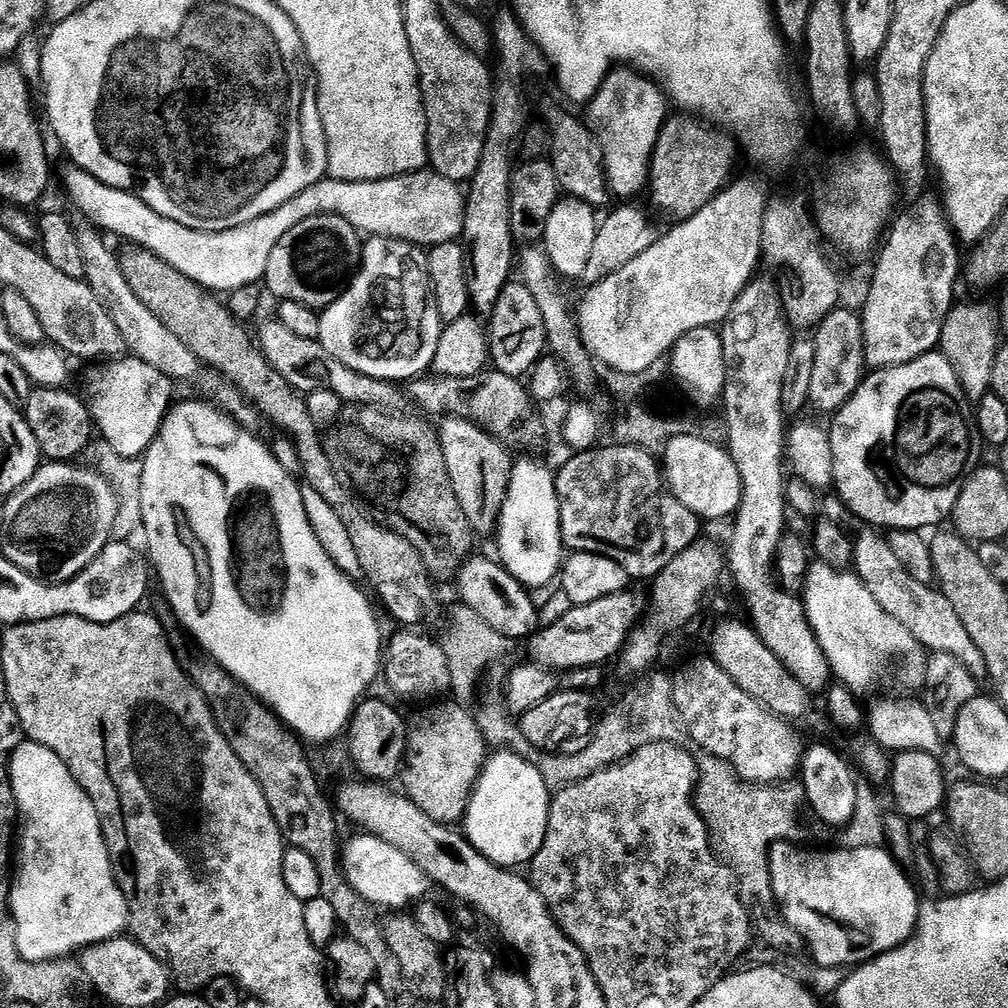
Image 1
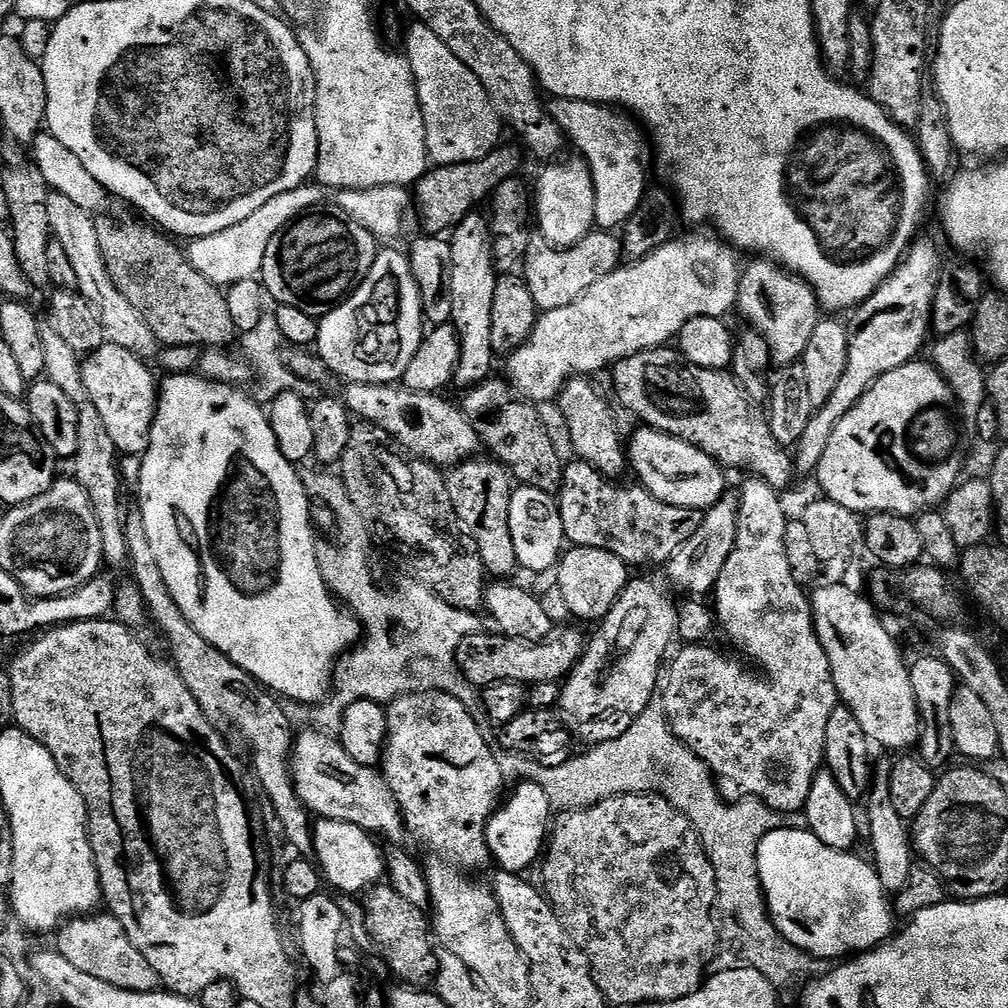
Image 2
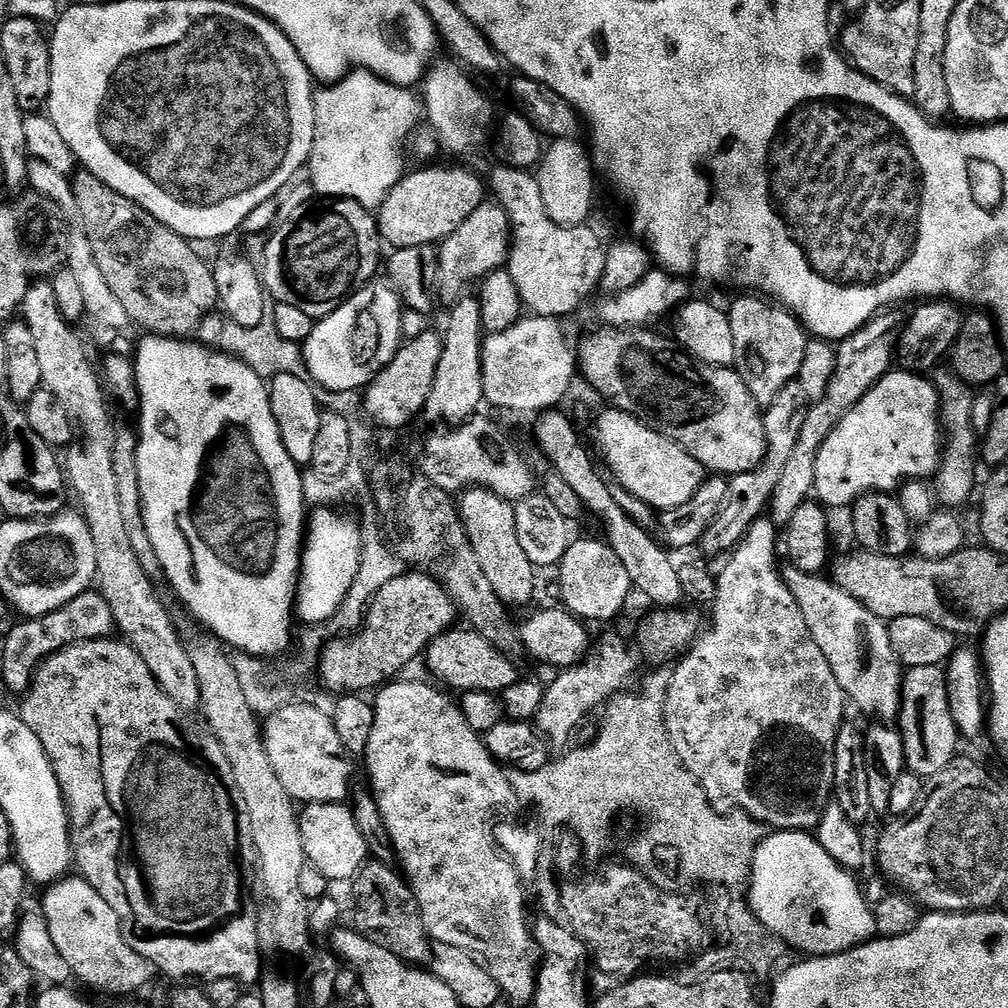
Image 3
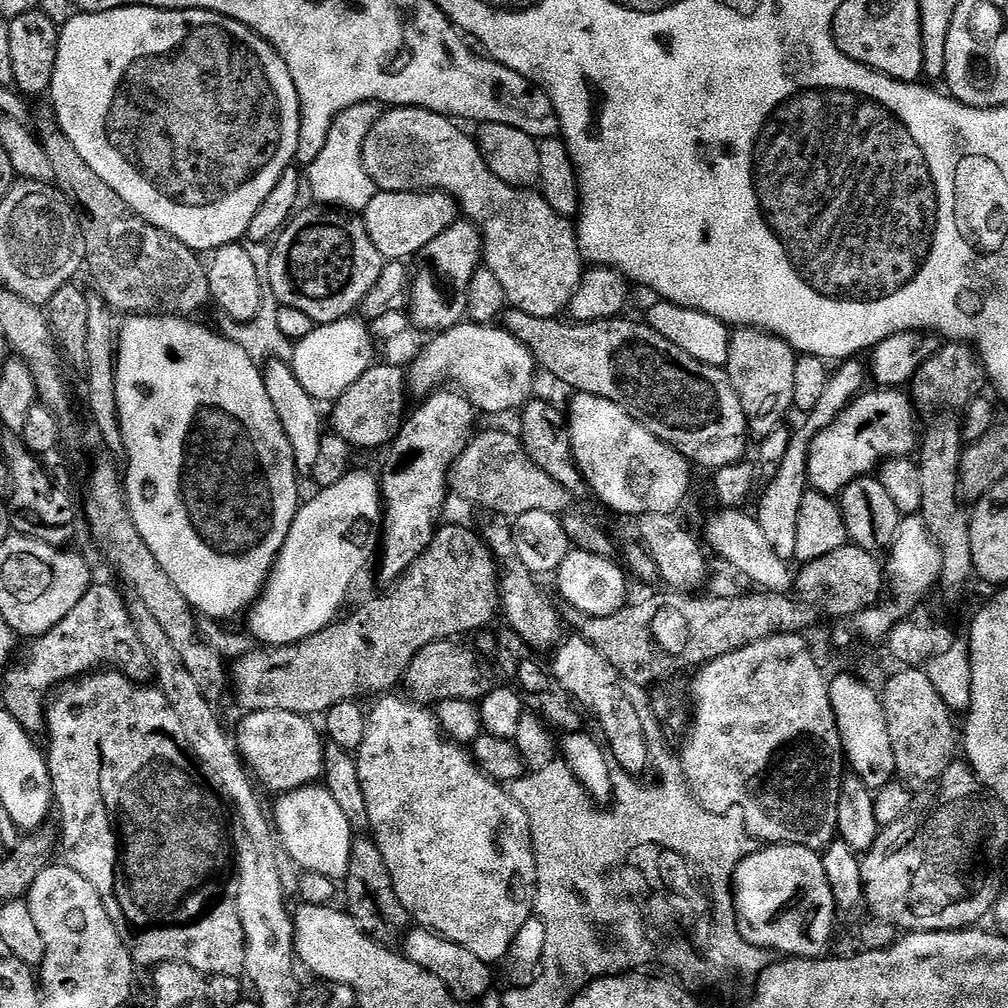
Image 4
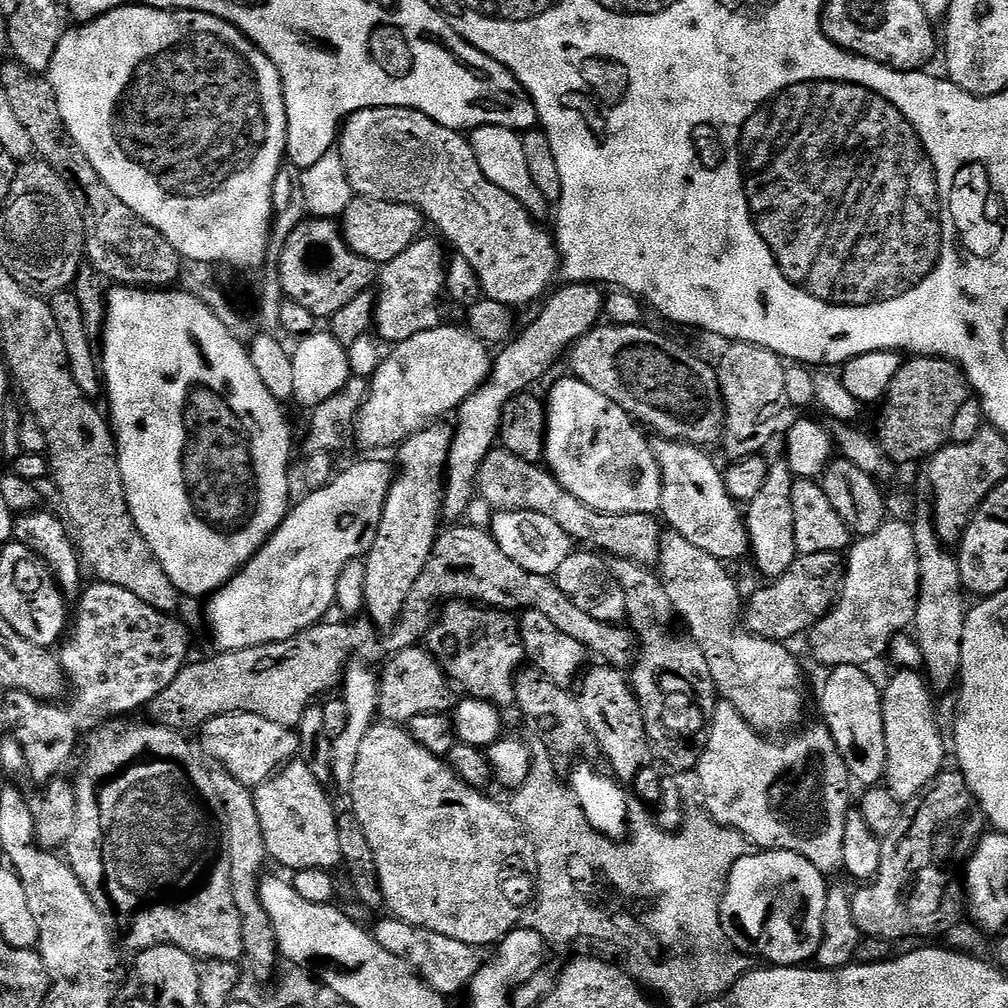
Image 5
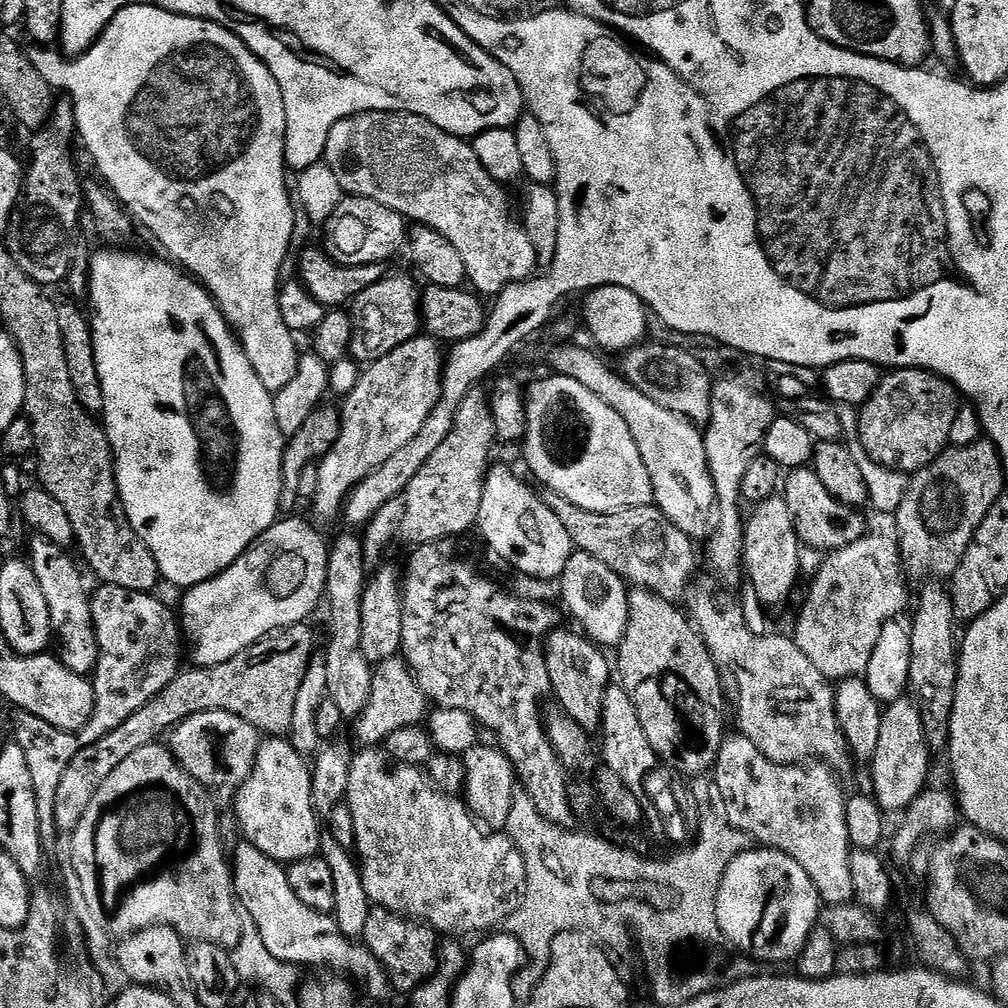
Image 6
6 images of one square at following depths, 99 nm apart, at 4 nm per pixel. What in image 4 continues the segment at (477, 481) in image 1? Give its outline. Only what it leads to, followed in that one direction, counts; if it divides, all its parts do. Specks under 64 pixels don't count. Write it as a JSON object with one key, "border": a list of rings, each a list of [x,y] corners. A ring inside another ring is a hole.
{"border":[[[492,518],[492,521],[482,529],[484,543],[491,550],[498,561],[500,573],[500,607],[502,616],[505,616],[507,627],[512,629],[529,649],[548,648],[555,649],[561,643],[560,628],[562,629],[562,616],[554,605],[548,601],[548,596],[536,585],[537,577],[529,570],[516,553],[516,543],[512,534],[512,524],[504,518]]]}

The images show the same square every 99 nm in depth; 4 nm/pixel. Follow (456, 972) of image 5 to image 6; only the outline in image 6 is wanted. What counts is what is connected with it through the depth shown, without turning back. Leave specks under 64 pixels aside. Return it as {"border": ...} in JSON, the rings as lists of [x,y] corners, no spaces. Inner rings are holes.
{"border":[[[373,906],[366,918],[362,943],[388,973],[393,989],[411,994],[431,980],[438,967],[438,936],[423,922],[417,922],[388,908]]]}

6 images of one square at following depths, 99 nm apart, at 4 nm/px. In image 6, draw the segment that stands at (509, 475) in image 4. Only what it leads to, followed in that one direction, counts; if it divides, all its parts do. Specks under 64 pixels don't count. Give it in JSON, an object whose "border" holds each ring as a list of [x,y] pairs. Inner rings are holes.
{"border":[[[555,494],[549,495],[547,502],[558,516],[558,522],[566,526],[573,549],[598,558],[598,562],[610,566],[610,570],[629,585],[645,588],[673,602],[683,601],[688,596],[692,575],[696,572],[693,537],[682,534],[682,530],[670,523],[655,503],[613,512],[591,512]]]}

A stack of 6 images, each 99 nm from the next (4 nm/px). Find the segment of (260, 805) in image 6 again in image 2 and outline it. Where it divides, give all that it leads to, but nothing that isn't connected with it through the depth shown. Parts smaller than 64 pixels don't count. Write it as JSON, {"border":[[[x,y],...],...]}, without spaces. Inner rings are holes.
{"border":[[[317,819],[314,824],[314,858],[323,879],[327,883],[329,880],[340,894],[367,893],[386,876],[381,845],[369,833],[350,822]]]}

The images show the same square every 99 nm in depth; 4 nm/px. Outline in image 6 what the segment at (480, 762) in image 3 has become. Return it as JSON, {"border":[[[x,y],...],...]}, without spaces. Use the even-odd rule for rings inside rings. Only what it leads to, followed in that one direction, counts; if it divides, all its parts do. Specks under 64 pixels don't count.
{"border":[[[364,748],[360,750],[360,753],[357,751],[353,755],[349,770],[346,802],[350,806],[350,814],[354,814],[354,834],[356,835],[354,852],[358,857],[362,882],[366,886],[368,899],[375,907],[399,912],[401,916],[407,916],[417,922],[427,924],[429,928],[440,934],[443,932],[482,932],[480,934],[488,934],[496,928],[495,924],[503,925],[521,903],[524,881],[528,878],[528,871],[524,865],[522,854],[516,851],[516,846],[512,843],[511,838],[500,830],[485,831],[463,799],[441,792],[420,768],[395,763],[383,751],[376,748]]]}

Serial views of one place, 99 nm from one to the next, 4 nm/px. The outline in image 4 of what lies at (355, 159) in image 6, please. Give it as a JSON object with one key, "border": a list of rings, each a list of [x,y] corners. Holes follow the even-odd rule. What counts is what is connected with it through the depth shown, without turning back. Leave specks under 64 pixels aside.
{"border":[[[392,106],[385,114],[377,115],[368,136],[364,139],[362,158],[366,172],[381,192],[423,192],[439,190],[448,193],[459,205],[459,211],[480,229],[482,260],[494,270],[502,290],[506,290],[508,304],[515,311],[525,312],[534,318],[550,320],[559,317],[572,300],[576,286],[586,271],[586,261],[576,242],[576,229],[567,216],[560,216],[545,202],[539,191],[528,186],[502,182],[498,174],[486,166],[479,143],[459,128],[455,119],[432,112],[429,108],[402,108]]]}

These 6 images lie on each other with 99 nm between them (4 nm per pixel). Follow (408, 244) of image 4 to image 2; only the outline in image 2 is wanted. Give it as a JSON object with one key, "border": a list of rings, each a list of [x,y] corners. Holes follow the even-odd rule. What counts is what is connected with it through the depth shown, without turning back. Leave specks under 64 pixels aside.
{"border":[[[506,142],[477,162],[433,167],[423,179],[417,181],[414,190],[421,212],[432,222],[431,231],[444,234],[460,224],[462,218],[475,211],[480,205],[478,203],[483,199],[485,201],[502,182],[513,179],[519,173],[517,171],[522,164],[522,154],[524,150],[521,145]]]}

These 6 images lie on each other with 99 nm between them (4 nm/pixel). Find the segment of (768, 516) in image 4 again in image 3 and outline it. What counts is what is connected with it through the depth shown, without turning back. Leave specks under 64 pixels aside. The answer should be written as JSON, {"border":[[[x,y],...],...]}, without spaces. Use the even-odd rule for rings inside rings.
{"border":[[[885,310],[879,316],[873,318],[866,326],[859,328],[854,335],[839,341],[836,348],[836,361],[834,362],[834,378],[830,378],[830,386],[826,386],[826,394],[817,404],[809,407],[806,414],[806,422],[802,431],[798,433],[798,442],[794,445],[794,451],[786,461],[786,471],[782,473],[782,479],[772,495],[770,505],[770,519],[777,526],[787,526],[790,518],[798,514],[802,505],[809,503],[813,495],[816,483],[814,482],[814,470],[816,469],[816,455],[818,450],[830,438],[830,434],[858,406],[858,402],[869,390],[887,376],[894,364],[894,357],[898,352],[900,334],[902,331],[902,316],[896,310]]]}

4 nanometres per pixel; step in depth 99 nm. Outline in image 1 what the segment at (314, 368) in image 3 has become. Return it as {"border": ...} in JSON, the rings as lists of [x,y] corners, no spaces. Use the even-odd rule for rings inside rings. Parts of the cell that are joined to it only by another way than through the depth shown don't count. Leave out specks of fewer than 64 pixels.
{"border":[[[372,236],[363,245],[362,263],[350,283],[334,303],[323,309],[319,341],[326,351],[338,358],[338,362],[350,366],[350,370],[358,370],[358,374],[366,374],[375,380],[411,382],[431,369],[441,331],[442,321],[432,283],[428,281],[425,253],[409,241]]]}

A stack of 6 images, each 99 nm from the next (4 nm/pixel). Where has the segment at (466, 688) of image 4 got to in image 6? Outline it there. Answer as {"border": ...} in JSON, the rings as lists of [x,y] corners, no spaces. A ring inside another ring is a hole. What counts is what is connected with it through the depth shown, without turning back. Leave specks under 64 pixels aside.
{"border":[[[391,656],[386,662],[375,665],[369,704],[354,720],[356,740],[364,748],[383,745],[402,726],[420,724],[430,711],[430,701],[418,686],[416,676],[408,669],[408,663],[400,656]]]}

